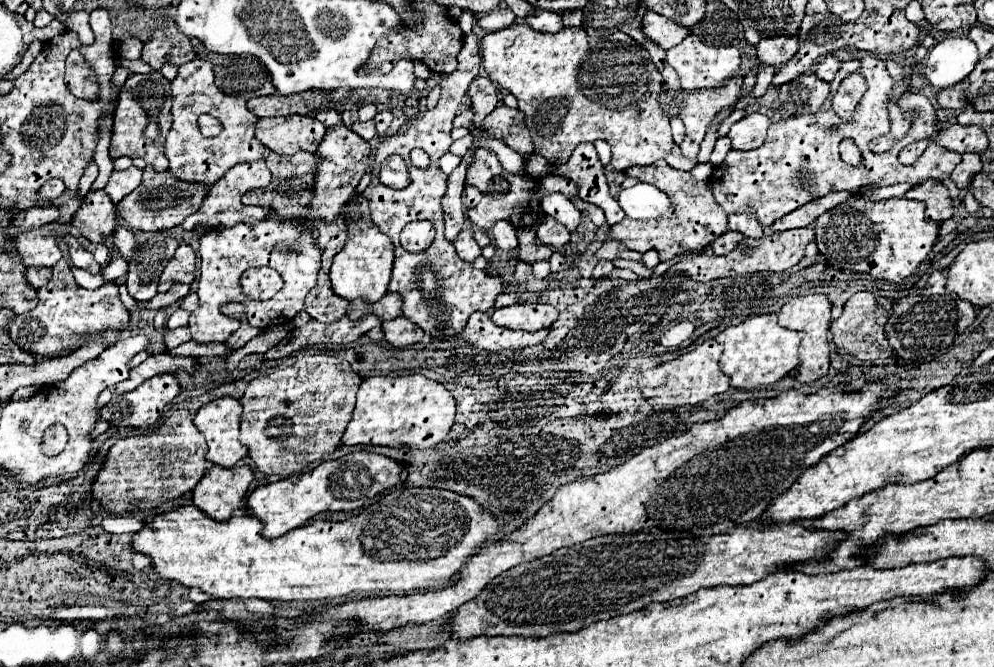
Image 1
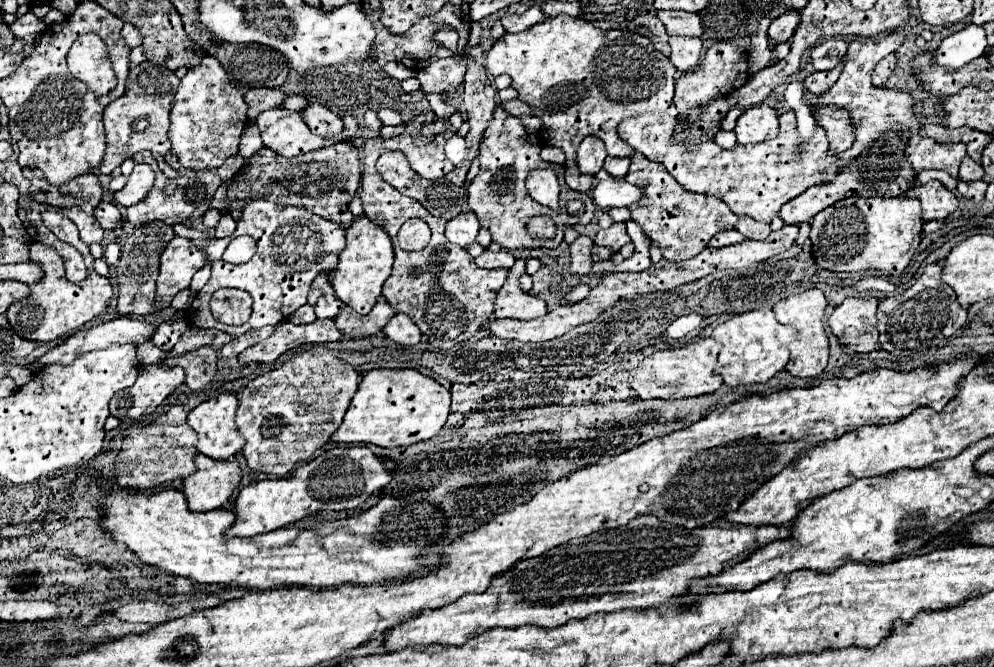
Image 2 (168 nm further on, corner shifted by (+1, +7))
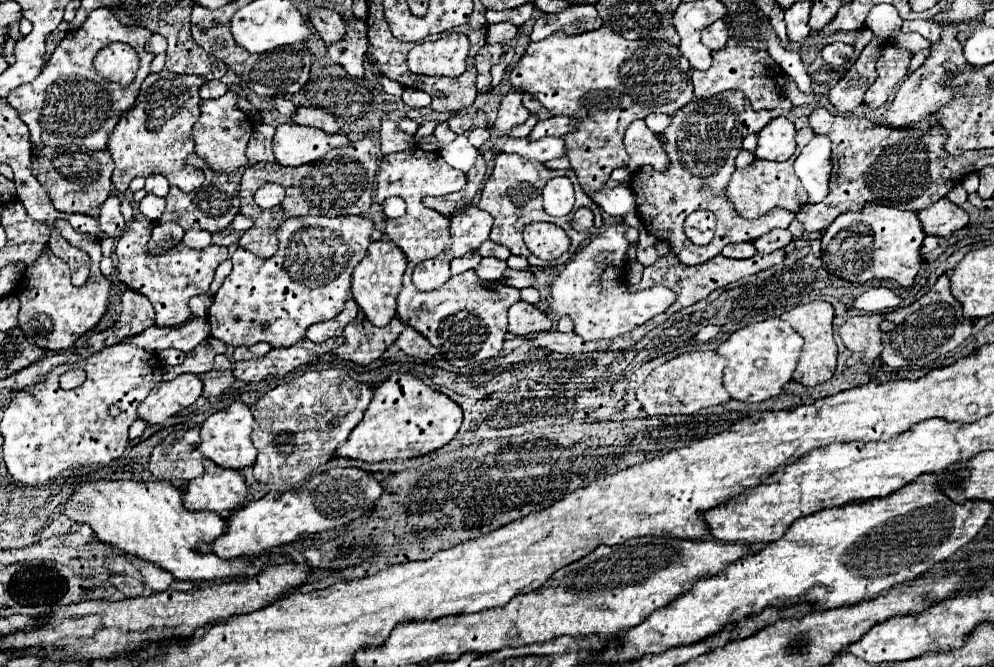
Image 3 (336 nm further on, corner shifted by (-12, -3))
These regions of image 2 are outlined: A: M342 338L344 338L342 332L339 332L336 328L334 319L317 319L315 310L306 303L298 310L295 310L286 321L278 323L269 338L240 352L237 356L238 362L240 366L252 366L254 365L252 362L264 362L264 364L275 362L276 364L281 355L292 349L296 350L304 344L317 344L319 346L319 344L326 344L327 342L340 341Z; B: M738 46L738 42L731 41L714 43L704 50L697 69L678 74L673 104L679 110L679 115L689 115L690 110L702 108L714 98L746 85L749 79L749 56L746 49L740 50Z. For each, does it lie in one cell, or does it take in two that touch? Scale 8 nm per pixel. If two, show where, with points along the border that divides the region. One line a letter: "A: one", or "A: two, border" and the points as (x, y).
A: two, border (317, 319), (301, 324), (287, 320)
B: one

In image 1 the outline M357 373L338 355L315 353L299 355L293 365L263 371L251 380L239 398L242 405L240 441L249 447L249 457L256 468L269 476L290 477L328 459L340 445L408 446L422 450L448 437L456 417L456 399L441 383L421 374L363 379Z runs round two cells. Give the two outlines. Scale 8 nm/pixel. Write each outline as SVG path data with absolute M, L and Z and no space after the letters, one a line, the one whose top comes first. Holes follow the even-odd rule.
M315 353L299 355L289 367L277 367L263 371L248 384L247 390L239 400L242 405L240 420L240 441L249 447L249 457L256 468L266 475L290 477L304 472L340 447L341 438L352 419L356 405L356 395L364 381L346 359L338 355Z
M421 374L373 376L364 379L359 386L352 419L341 445L427 449L448 437L455 417L456 399L438 381Z

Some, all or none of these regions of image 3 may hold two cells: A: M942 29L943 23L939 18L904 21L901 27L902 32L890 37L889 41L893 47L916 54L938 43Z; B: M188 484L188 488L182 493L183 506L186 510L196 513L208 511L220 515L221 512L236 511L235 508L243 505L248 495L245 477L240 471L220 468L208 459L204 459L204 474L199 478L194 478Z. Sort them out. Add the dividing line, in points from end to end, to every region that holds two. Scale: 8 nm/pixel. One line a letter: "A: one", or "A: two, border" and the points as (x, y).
A: two, border (902, 32), (915, 31), (920, 33), (931, 44)
B: one

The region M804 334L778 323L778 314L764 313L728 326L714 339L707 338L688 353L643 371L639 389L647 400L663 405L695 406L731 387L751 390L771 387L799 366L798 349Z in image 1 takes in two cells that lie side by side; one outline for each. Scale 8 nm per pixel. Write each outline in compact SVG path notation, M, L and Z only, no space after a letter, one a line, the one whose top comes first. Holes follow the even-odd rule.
M764 313L728 326L714 339L723 346L720 368L731 378L730 388L751 390L771 387L799 366L798 349L804 334L786 329L778 323L778 314Z
M707 338L700 345L688 353L679 355L672 361L661 363L653 368L643 371L639 389L647 400L659 401L663 405L673 405L673 408L681 406L695 406L730 389L731 378L723 373L720 368L720 358L723 346L715 339Z

